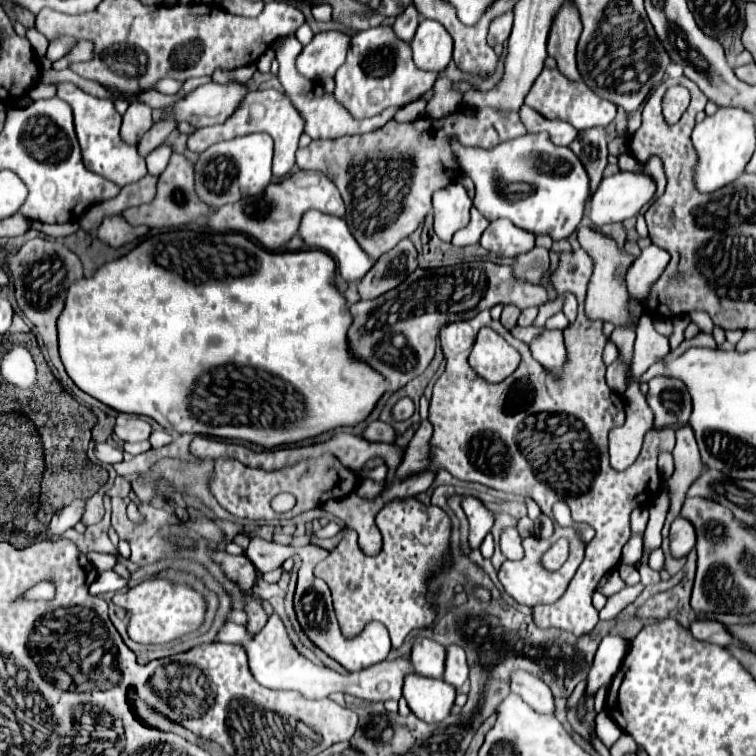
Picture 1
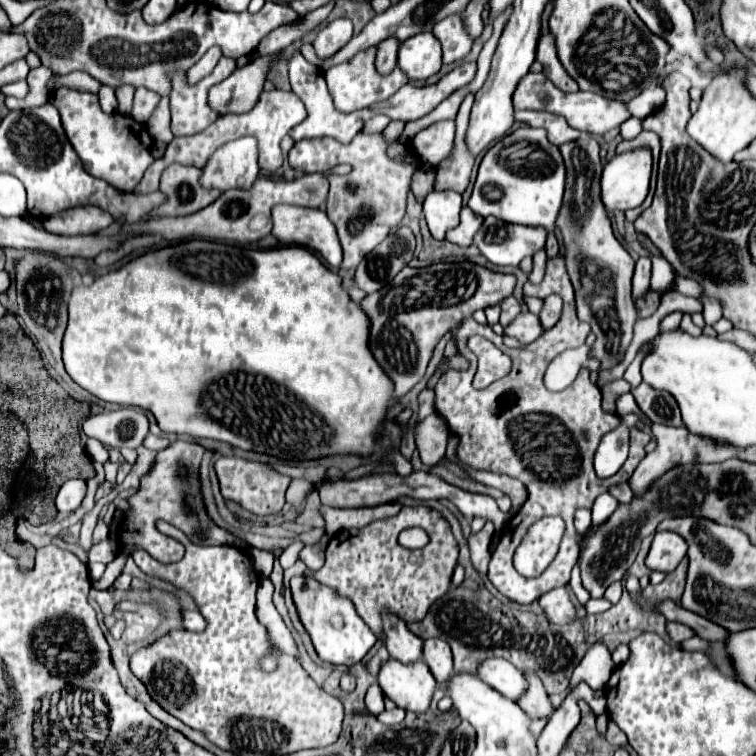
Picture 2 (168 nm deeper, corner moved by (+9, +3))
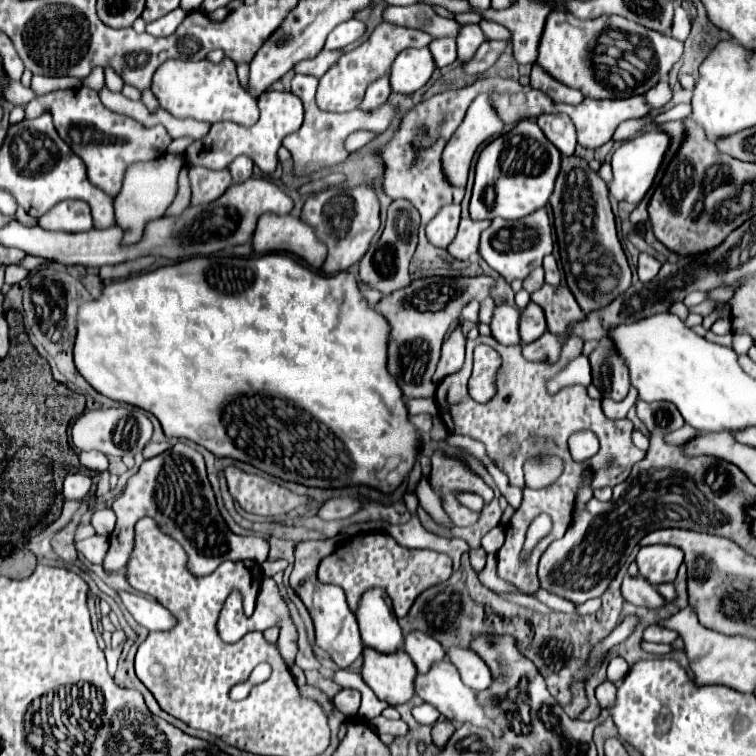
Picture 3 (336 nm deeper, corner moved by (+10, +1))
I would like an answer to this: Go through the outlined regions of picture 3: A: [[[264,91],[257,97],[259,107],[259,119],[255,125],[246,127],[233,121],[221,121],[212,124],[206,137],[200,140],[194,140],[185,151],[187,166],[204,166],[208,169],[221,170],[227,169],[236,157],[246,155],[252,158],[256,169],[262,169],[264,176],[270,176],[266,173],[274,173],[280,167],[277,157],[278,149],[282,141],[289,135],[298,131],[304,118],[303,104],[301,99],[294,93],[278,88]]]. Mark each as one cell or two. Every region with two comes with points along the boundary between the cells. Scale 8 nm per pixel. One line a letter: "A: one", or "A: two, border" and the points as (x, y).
A: one

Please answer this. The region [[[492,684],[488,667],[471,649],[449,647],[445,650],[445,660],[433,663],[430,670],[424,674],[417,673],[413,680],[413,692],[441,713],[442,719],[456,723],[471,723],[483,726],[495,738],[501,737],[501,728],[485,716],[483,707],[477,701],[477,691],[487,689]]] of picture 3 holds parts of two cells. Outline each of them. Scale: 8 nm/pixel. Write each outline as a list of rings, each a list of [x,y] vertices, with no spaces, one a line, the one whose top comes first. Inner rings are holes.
[[[449,647],[445,650],[445,660],[456,668],[464,685],[472,688],[474,692],[487,689],[492,684],[492,677],[488,667],[480,657],[471,649],[460,647]]]
[[[447,660],[437,661],[433,663],[430,670],[424,674],[417,673],[413,680],[413,692],[426,702],[437,709],[441,713],[442,719],[456,723],[471,723],[475,726],[483,726],[489,730],[495,738],[501,737],[501,728],[497,726],[491,719],[485,716],[483,707],[477,701],[477,692],[472,688],[464,685],[456,668],[449,664]]]

